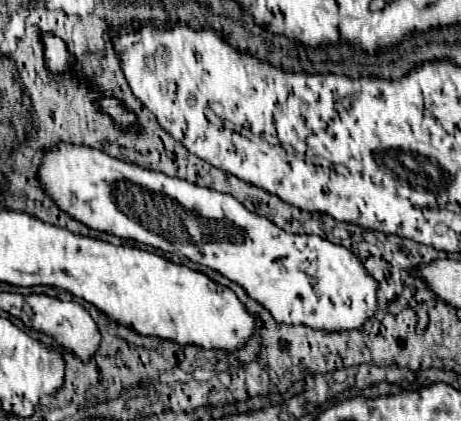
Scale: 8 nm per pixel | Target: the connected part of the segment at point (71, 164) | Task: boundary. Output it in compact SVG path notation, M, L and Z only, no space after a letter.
M60 142L60 146L44 154L38 176L42 188L54 198L56 206L68 212L72 218L94 230L130 238L166 252L176 252L192 262L218 270L222 276L238 282L254 300L264 304L276 322L302 324L324 332L352 332L364 326L368 318L376 316L378 282L366 272L360 258L352 250L322 236L286 232L268 218L246 210L230 194L122 162L96 148L68 146L66 142Z

